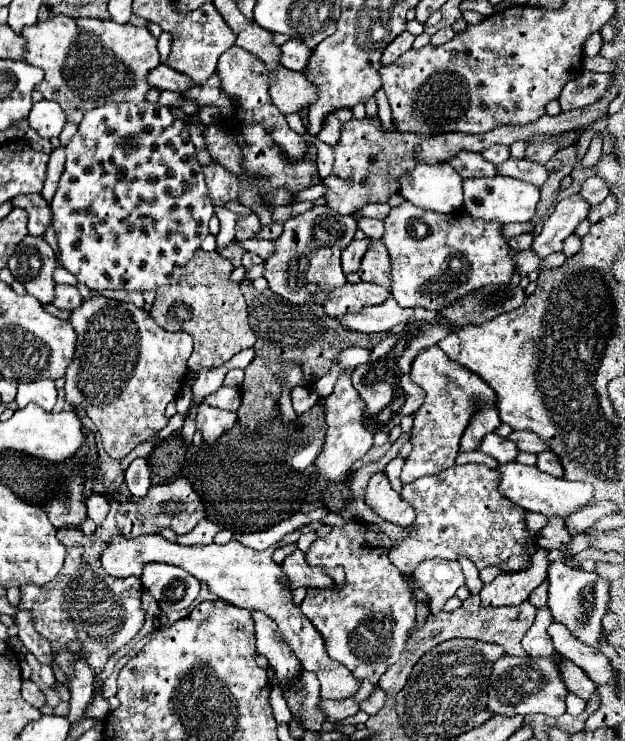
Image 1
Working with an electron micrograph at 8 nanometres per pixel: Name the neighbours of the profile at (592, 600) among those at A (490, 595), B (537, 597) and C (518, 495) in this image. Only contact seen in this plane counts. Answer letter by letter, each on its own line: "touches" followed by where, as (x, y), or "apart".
A: touches (547, 572)
B: touches (548, 593)
C: apart

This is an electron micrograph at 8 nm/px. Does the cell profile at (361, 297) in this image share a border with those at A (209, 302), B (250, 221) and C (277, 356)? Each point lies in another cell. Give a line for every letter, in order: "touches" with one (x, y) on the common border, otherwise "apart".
A: apart
B: apart
C: touches (327, 313)

